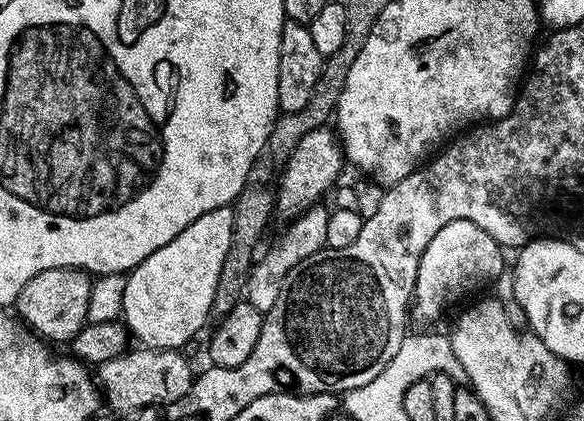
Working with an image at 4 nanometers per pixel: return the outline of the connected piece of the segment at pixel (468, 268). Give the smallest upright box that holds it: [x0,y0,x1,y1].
[413,221,504,325]

